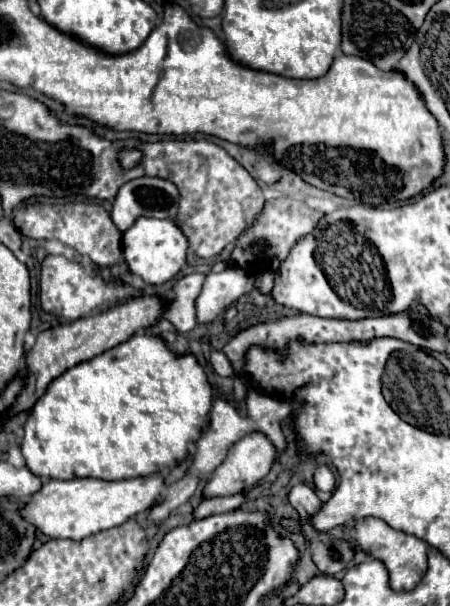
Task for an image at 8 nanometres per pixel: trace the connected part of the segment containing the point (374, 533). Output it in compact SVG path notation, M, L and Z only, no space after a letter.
M363 518L363 520L357 520L355 532L357 532L357 544L359 544L359 548L365 550L367 554L371 554L373 558L381 560L387 566L389 576L391 576L389 584L391 584L393 590L409 590L425 574L427 544L421 538L405 534L405 532L399 532L399 530L393 530L381 518Z

